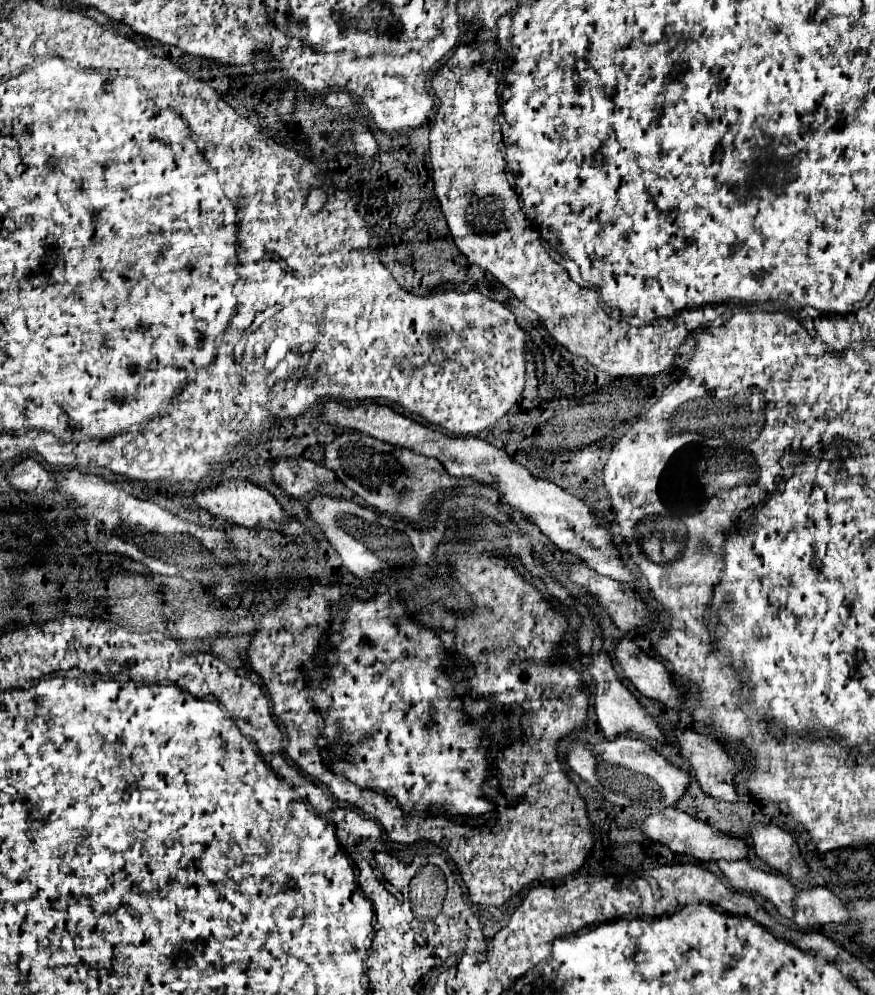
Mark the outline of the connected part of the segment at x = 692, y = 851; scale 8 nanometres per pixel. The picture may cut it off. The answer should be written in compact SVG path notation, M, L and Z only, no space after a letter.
M666 808L664 812L650 814L644 820L640 820L640 830L652 838L668 846L676 854L688 854L702 862L718 862L718 860L748 860L748 844L744 840L738 840L734 836L728 836L726 832L720 832L712 828L710 824L696 820L688 816L686 812L678 808Z

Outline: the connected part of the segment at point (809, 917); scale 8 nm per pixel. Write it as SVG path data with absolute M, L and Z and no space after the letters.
M814 886L798 892L796 924L802 930L820 928L826 924L848 924L850 912L846 904L828 888Z

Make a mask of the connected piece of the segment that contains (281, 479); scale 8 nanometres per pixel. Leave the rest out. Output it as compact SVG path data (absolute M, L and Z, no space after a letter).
M278 458L272 468L272 482L278 484L288 496L304 498L316 486L334 484L336 476L328 468L306 458Z

